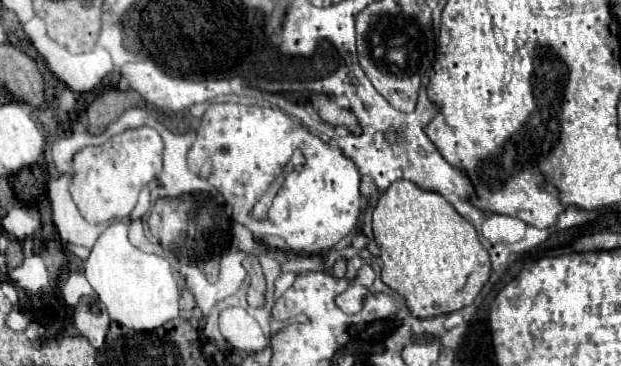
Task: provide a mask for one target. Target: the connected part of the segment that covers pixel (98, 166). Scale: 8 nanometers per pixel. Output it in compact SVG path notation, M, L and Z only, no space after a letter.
M140 127L124 131L112 137L102 147L86 147L72 161L72 185L70 193L90 223L104 223L114 219L126 219L142 191L162 171L162 137L150 129Z

